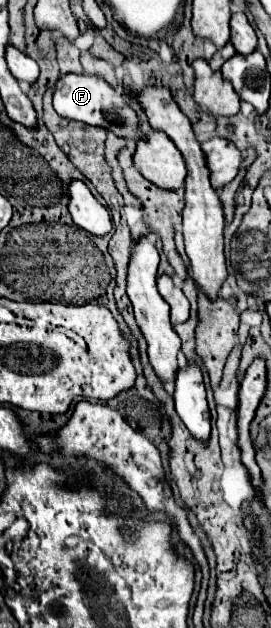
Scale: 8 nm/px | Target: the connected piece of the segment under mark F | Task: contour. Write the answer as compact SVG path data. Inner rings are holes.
M65 74L57 80L57 84L53 86L53 106L57 110L59 116L63 118L71 118L71 120L81 120L85 124L95 124L95 126L105 126L111 128L117 136L123 138L131 138L133 134L137 138L141 138L139 132L139 120L135 116L135 112L123 102L121 94L111 88L103 78L99 76L85 76L85 74ZM113 124L117 126L111 126Z

